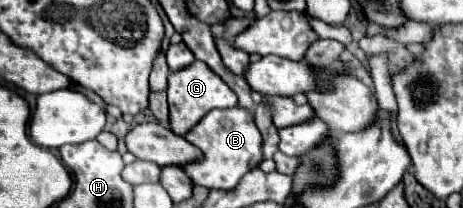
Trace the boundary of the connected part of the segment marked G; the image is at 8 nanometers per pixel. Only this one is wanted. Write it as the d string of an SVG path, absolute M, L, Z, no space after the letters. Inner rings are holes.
M199 60L185 66L183 70L169 74L167 84L167 96L169 96L169 128L171 132L185 136L209 110L213 108L229 108L237 104L235 92L215 74L211 68Z

